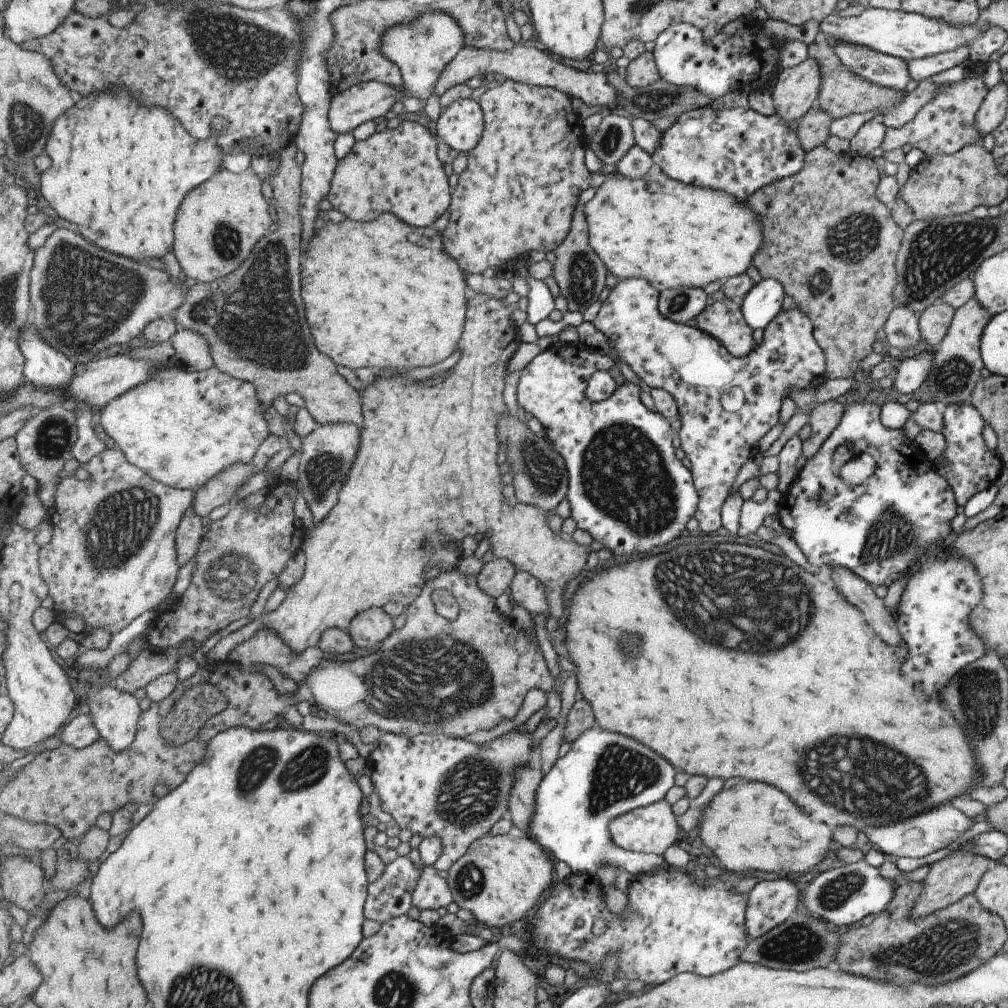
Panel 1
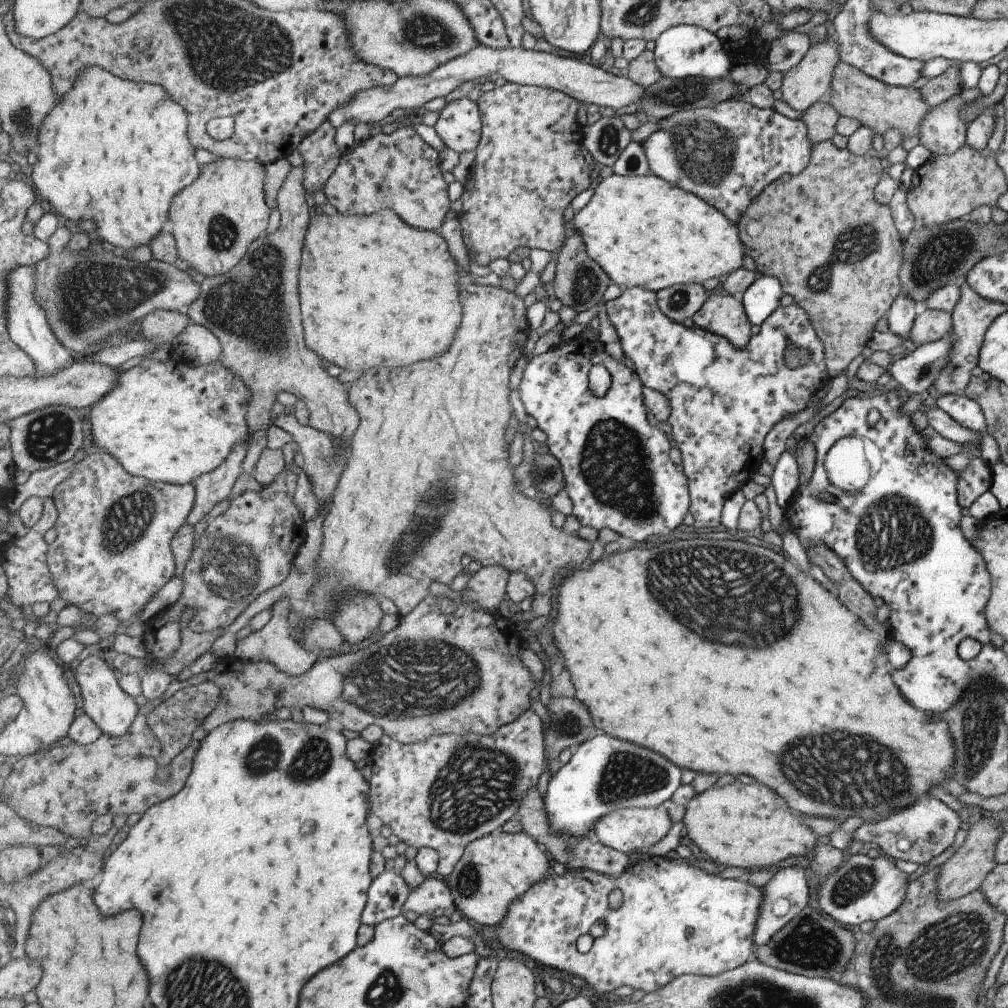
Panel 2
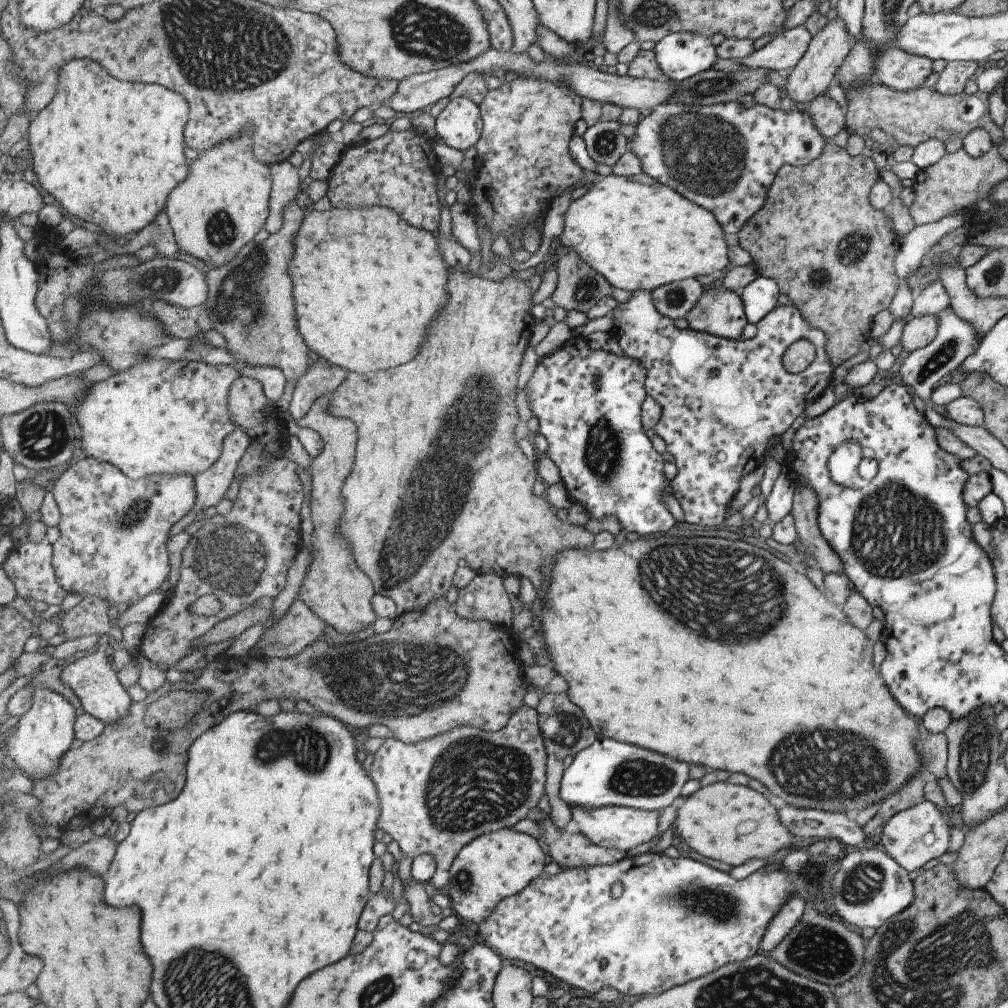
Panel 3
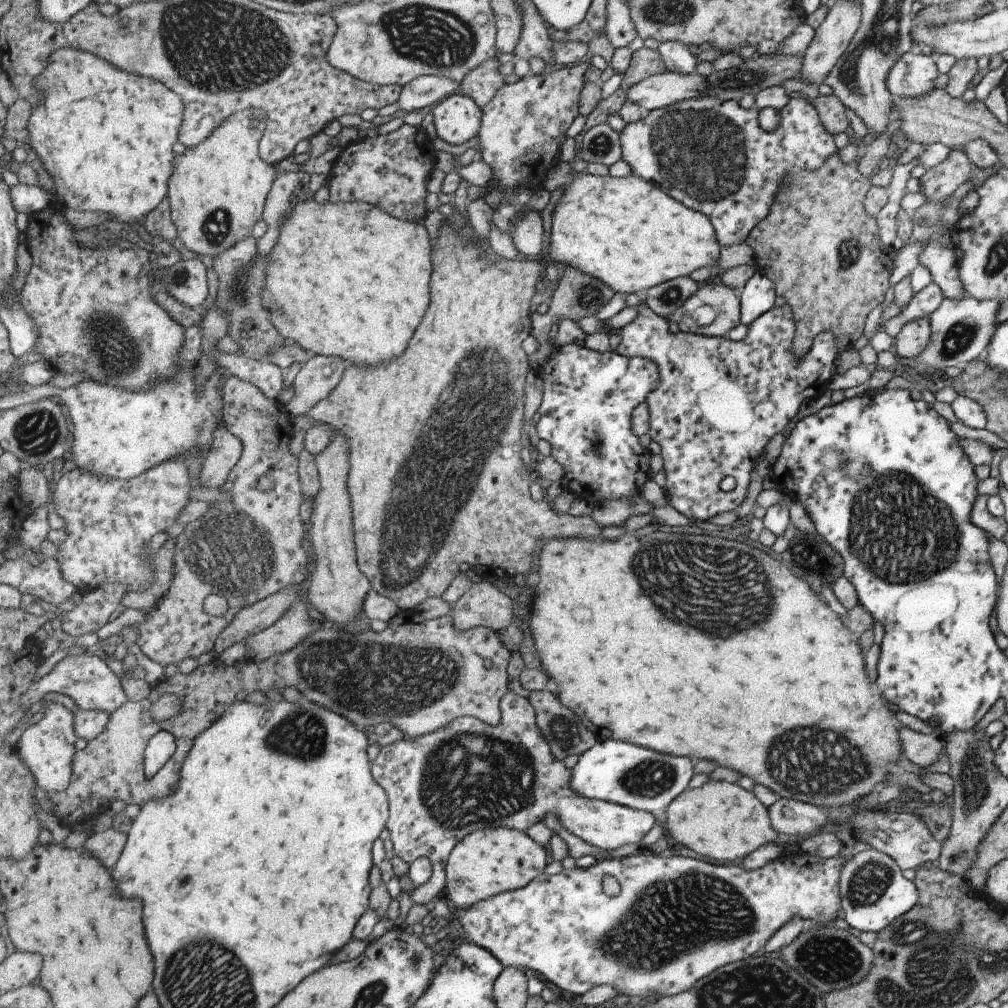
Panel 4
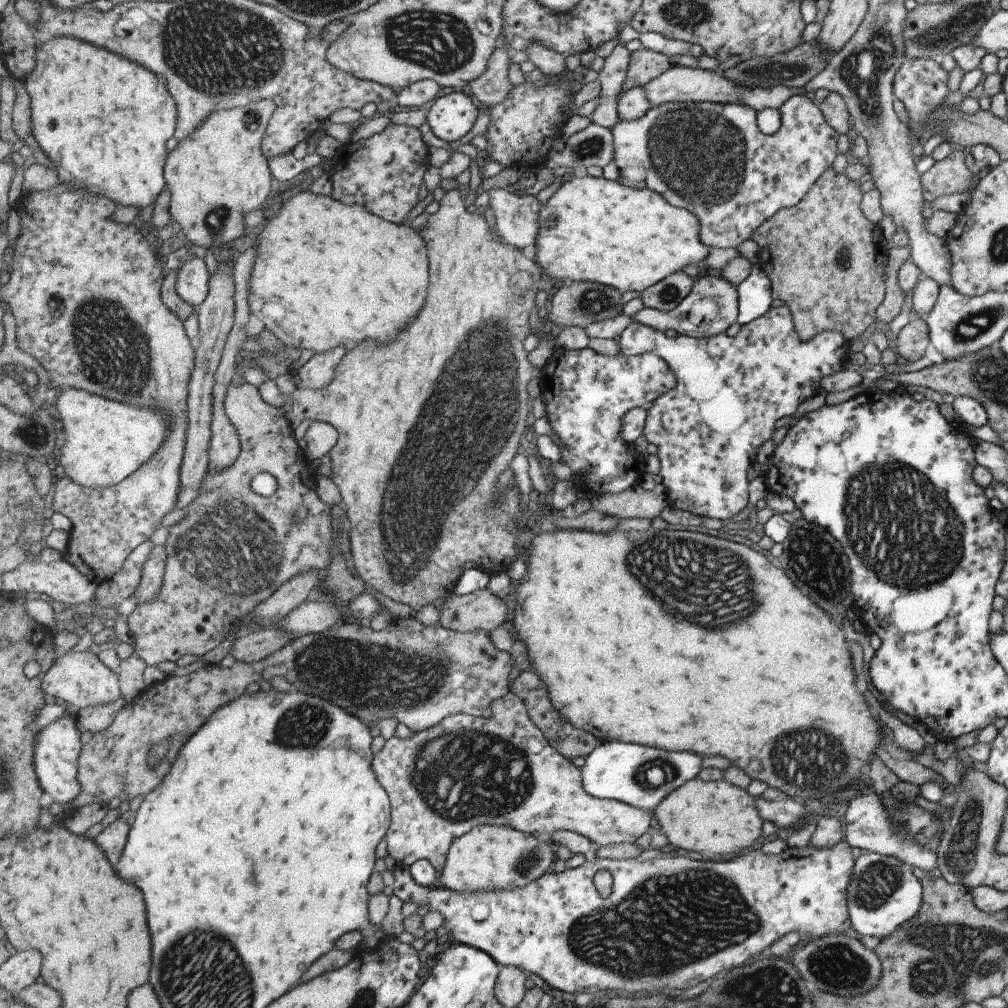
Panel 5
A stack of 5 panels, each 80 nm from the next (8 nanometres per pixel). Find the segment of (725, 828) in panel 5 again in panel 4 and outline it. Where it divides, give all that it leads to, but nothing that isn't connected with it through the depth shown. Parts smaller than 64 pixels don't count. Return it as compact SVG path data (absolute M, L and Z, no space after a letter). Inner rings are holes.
M708 780L705 784L677 795L665 810L664 830L674 845L693 850L695 854L725 864L741 861L765 842L776 842L766 808L752 792L736 783Z

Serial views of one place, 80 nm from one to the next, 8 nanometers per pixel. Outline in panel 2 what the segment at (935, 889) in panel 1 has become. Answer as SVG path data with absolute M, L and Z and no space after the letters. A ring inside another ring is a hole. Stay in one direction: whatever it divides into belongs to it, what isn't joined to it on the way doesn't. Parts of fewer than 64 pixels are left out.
M992 817L980 818L966 830L964 841L956 851L939 866L938 899L951 900L969 894L980 888L985 876L997 864L994 859L995 843L1004 833L999 825L1000 821Z

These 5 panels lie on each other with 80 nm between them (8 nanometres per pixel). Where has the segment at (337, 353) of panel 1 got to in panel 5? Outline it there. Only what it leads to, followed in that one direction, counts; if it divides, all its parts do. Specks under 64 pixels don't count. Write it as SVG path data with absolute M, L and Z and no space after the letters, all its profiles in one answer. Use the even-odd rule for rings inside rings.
M294 190L286 195L277 214L267 218L263 223L263 231L255 236L248 236L249 243L256 242L256 258L250 279L248 280L248 305L250 313L264 323L265 328L271 331L278 339L288 347L308 348L317 353L322 353L336 346L345 344L345 340L351 339L356 347L364 340L375 339L380 343L386 343L397 336L397 332L407 324L405 320L415 320L415 316L421 310L421 302L425 302L427 286L429 286L429 260L427 260L427 248L419 232L406 225L399 226L390 220L385 220L379 215L369 212L363 205L346 205L335 200L332 195L318 195L311 190Z

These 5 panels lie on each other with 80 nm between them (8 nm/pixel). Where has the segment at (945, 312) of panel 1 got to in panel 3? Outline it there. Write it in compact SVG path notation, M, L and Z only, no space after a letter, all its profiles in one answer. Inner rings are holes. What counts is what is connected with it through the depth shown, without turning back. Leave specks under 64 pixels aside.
M925 315L907 320L899 336L898 355L910 353L924 347L933 340L937 321L934 316Z

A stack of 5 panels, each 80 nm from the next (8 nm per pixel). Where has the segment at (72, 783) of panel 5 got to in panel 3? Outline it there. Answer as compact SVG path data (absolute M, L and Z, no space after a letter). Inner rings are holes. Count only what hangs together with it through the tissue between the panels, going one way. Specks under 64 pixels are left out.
M35 690L31 710L20 718L15 730L6 734L6 754L29 777L42 780L49 779L58 772L63 757L72 749L78 716L71 702L65 700L61 694L56 694L53 690Z

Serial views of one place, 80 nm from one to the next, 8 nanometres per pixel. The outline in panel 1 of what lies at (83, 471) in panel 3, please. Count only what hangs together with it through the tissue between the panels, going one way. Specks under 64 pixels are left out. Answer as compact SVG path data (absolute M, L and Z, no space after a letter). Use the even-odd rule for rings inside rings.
M115 447L109 450L102 450L89 462L77 463L69 467L68 477L61 480L56 494L55 504L49 512L50 521L55 527L54 537L49 544L46 544L40 550L41 572L46 583L49 584L50 596L54 602L54 610L57 615L64 612L80 613L83 615L89 630L92 628L104 628L110 632L111 637L119 634L133 621L149 618L153 614L153 611L159 608L159 604L171 594L171 590L173 590L173 586L177 582L177 574L179 574L179 568L181 567L178 563L176 551L177 531L186 513L194 506L195 494L192 490L170 487L160 481L156 481L144 470L130 463L125 453Z

